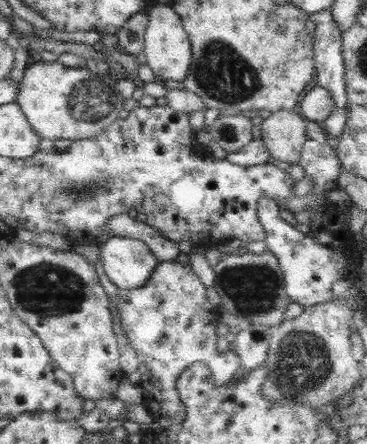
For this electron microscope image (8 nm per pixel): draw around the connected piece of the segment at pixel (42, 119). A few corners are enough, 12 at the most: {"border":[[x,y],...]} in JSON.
{"border":[[33,57],[17,104],[50,141],[99,138],[124,112],[111,74]]}

